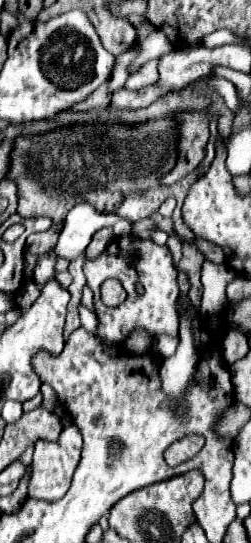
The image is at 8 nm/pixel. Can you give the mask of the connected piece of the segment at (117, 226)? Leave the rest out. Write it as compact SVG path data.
M75 204L65 218L65 226L55 246L55 254L73 260L75 256L85 252L93 234L105 226L111 226L117 236L125 236L131 234L133 224L113 214L101 214L91 204Z

